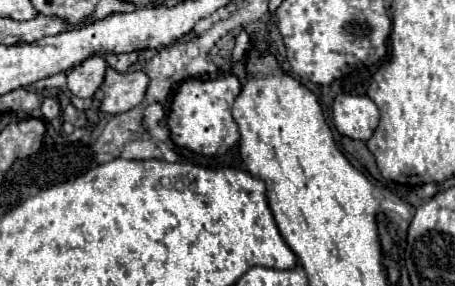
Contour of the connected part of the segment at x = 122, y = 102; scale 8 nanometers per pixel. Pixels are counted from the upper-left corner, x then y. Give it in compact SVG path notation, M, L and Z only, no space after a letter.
M108 67L104 83L100 87L102 89L100 111L118 115L136 107L144 99L146 87L148 87L148 77L144 75L144 71L120 73Z

